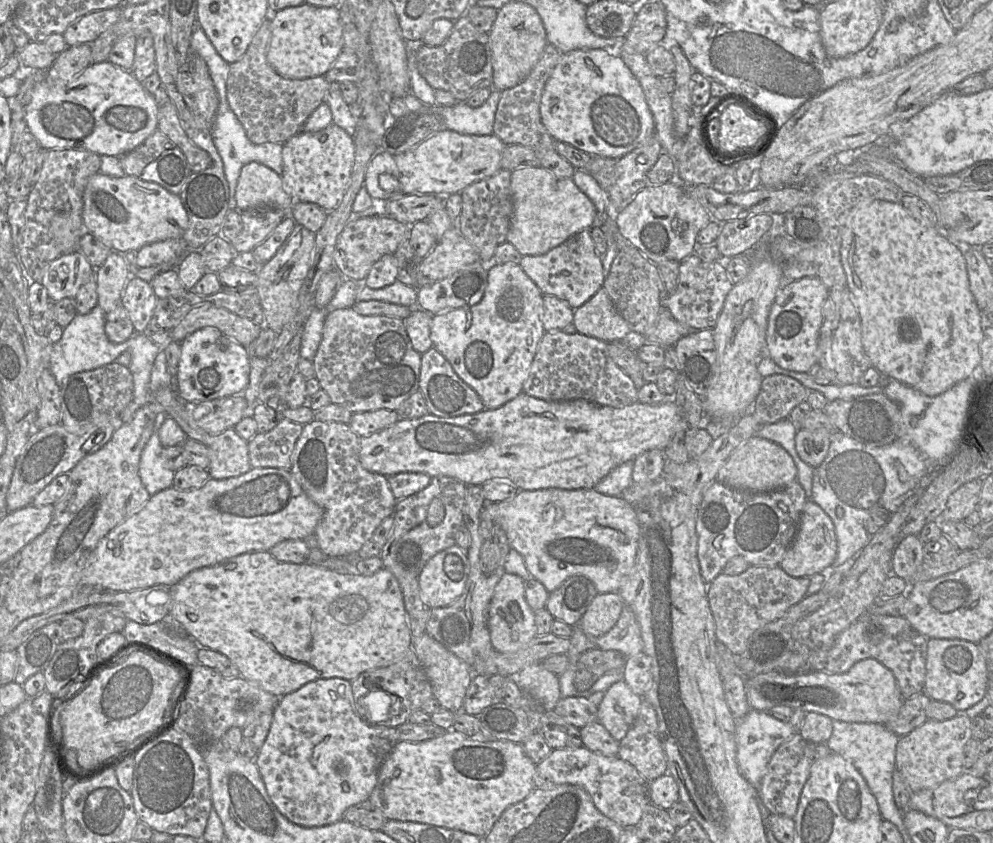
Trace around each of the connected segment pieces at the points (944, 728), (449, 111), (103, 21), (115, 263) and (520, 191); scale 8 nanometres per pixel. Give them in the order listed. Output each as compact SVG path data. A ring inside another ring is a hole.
M964 713L947 720L927 719L909 734L899 738L895 769L902 774L912 792L936 787L964 772L964 748L971 738L971 718Z
M492 89L489 98L479 107L470 107L466 102L457 102L453 106L443 107L440 115L445 128L460 134L492 134L500 96L501 91Z
M122 7L92 11L71 22L63 33L67 46L93 43L103 32L115 24Z
M111 251L104 263L95 268L98 305L107 314L120 303L123 290L130 278L125 259L116 251Z
M542 166L520 167L511 171L513 217L506 236L522 256L542 255L584 229L598 223L593 202L572 178L557 177Z

